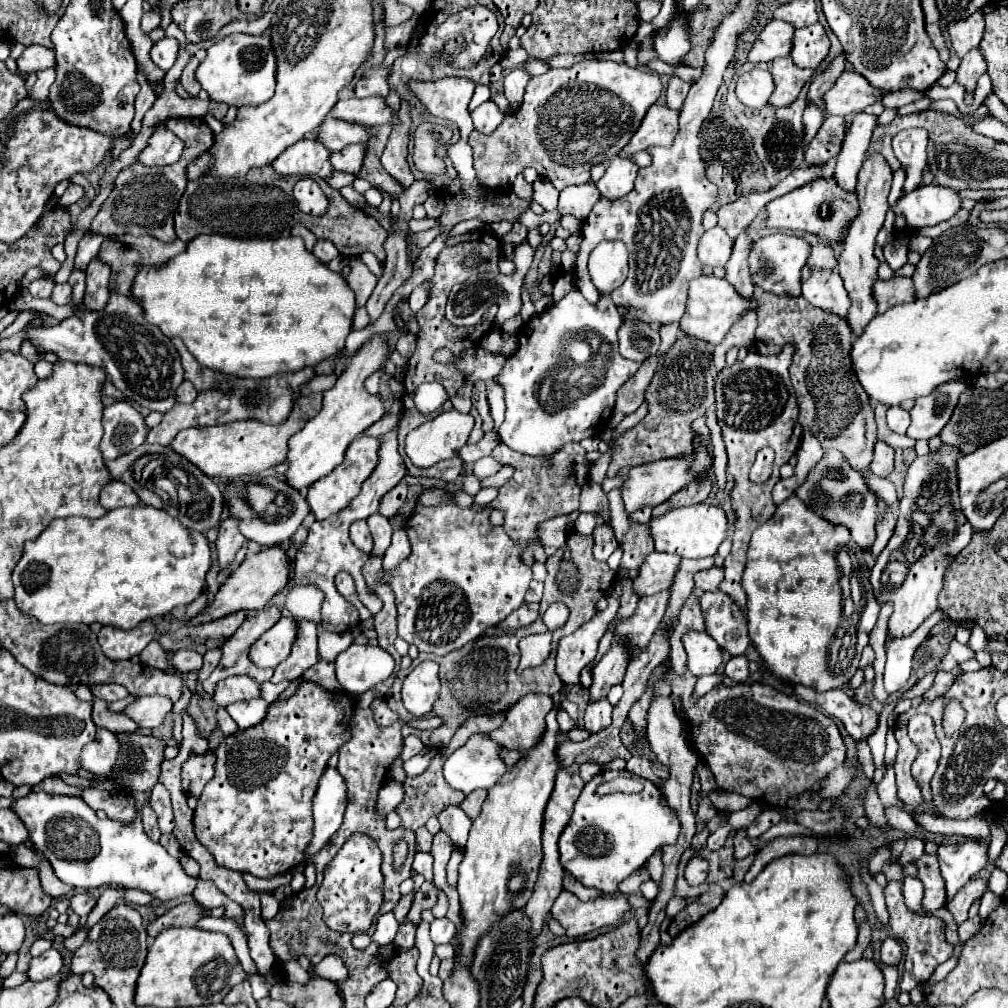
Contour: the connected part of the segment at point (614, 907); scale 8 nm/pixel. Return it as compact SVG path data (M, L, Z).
M563 890L551 908L551 916L567 930L567 936L573 938L617 924L627 910L629 902L623 894L583 902L569 890Z

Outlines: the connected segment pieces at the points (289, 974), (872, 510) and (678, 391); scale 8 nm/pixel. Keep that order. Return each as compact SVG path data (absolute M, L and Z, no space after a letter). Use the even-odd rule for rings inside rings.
M289 962L289 964L285 964L285 978L287 980L293 980L293 982L309 982L309 972L307 970L303 970L301 966L299 966L299 962Z
M827 450L823 458L811 468L807 480L795 490L795 494L811 508L817 516L827 518L835 524L845 524L851 530L851 538L863 550L871 548L875 540L875 518L877 518L877 496L867 488L863 476L845 460L839 450Z
M679 336L673 348L667 352L667 360L663 368L653 376L645 400L647 400L647 416L641 424L635 424L621 436L613 440L613 426L607 426L601 438L613 446L611 464L607 470L607 478L615 478L621 468L631 468L647 462L657 462L661 458L687 458L693 450L691 438L691 422L703 416L713 404L713 376L711 376L711 350L705 342L697 342L695 338Z

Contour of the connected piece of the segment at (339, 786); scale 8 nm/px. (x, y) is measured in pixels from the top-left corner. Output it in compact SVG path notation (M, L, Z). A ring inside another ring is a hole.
M327 768L321 776L317 794L313 798L313 838L305 850L301 866L305 866L339 830L343 822L343 812L347 806L347 786L335 768Z

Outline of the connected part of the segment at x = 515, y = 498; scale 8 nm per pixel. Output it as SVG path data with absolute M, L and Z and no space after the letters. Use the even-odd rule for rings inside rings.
M499 442L493 448L491 456L501 466L511 466L515 470L513 476L499 488L499 494L491 502L491 506L503 512L505 532L509 534L509 538L515 544L519 544L523 548L521 560L527 566L531 566L535 562L535 558L533 558L533 552L531 552L529 544L531 542L541 544L539 534L537 534L539 524L553 518L553 516L565 516L565 514L571 514L571 512L579 510L579 494L581 494L581 488L583 488L583 484L587 482L587 476L589 476L589 462L585 458L585 450L577 442L567 444L563 450L559 450L553 456L551 466L545 466L543 458L529 458L525 454L509 450L503 442ZM577 464L585 464L585 466L577 466Z

